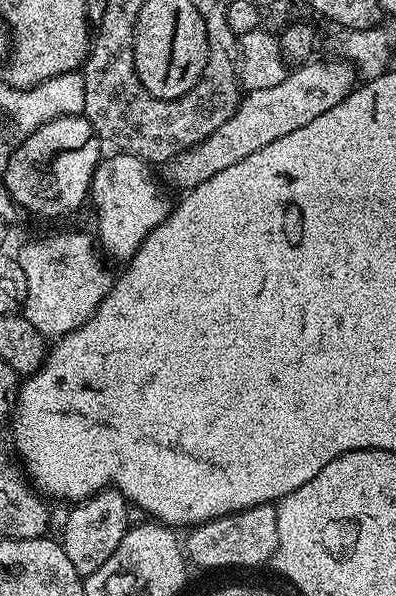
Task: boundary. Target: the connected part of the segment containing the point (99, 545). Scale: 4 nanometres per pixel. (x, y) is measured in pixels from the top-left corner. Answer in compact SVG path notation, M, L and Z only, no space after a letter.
M112 486L95 492L87 500L80 500L75 508L63 520L63 536L61 543L65 554L69 554L69 562L73 562L77 574L86 577L93 570L101 570L105 562L109 562L109 554L121 546L121 538L125 538L129 527L127 508L129 501L118 488Z

